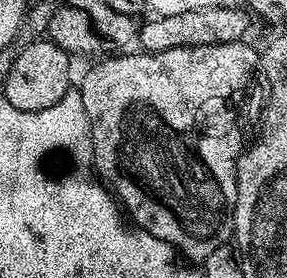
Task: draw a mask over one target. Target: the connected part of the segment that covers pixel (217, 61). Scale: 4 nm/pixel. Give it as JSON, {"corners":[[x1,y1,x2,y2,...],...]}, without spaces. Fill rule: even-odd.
{"corners":[[241,40,230,44,214,44,213,46,183,46,172,48,166,52,149,54,139,52,124,52,119,56,108,56,97,66,92,66,84,74,84,79,78,83,82,96,82,105,86,108,88,123,92,129,92,162,99,181,106,184,107,189,114,195,115,201,126,211,127,217,133,218,135,229,145,230,150,236,170,244,173,250,188,258,203,260,214,252,214,248,231,243,233,231,225,228,220,230,234,216,236,211,236,159,242,153,240,146,240,122,236,119,236,97,240,89,248,82,248,77,258,70,258,50,247,46,247,41]]}

